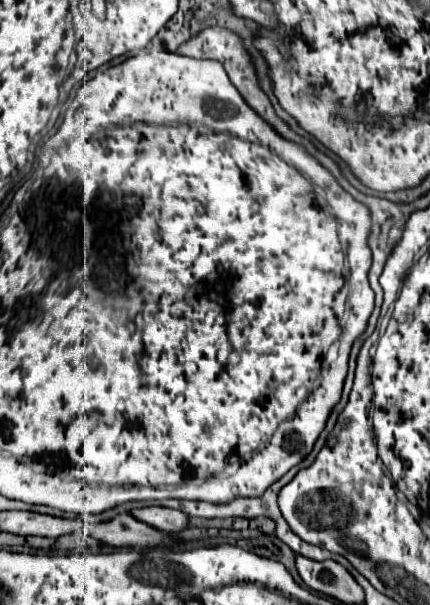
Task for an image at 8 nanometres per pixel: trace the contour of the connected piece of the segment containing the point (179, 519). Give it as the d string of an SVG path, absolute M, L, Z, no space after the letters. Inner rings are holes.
M143 507L143 509L133 509L129 513L131 517L137 517L137 521L145 521L147 525L153 525L153 529L171 533L171 531L181 531L187 527L187 515L181 511L165 509L165 507Z

